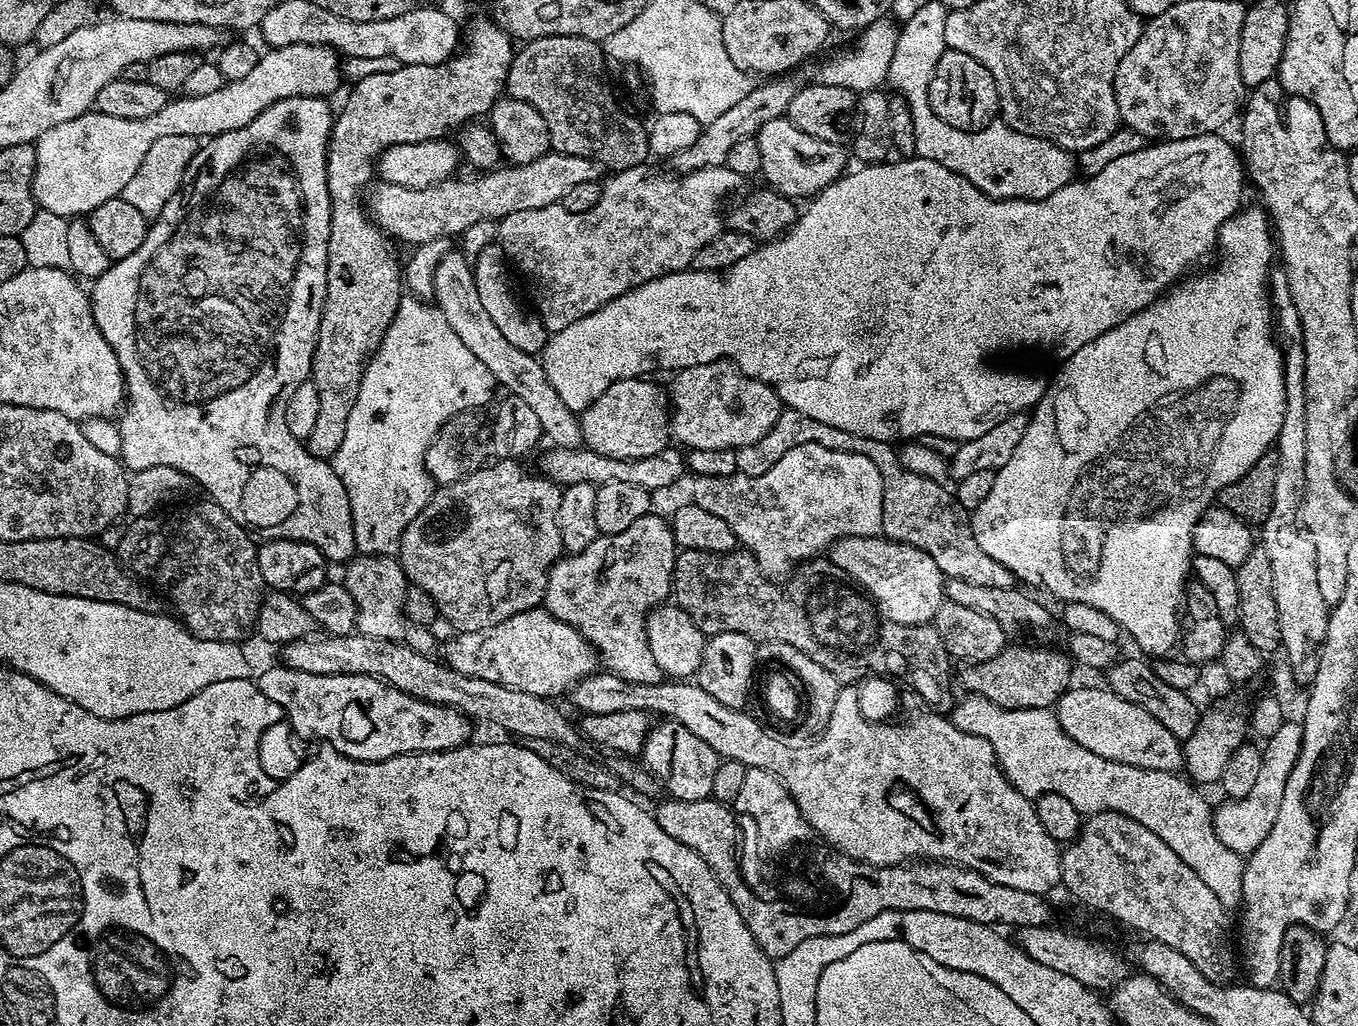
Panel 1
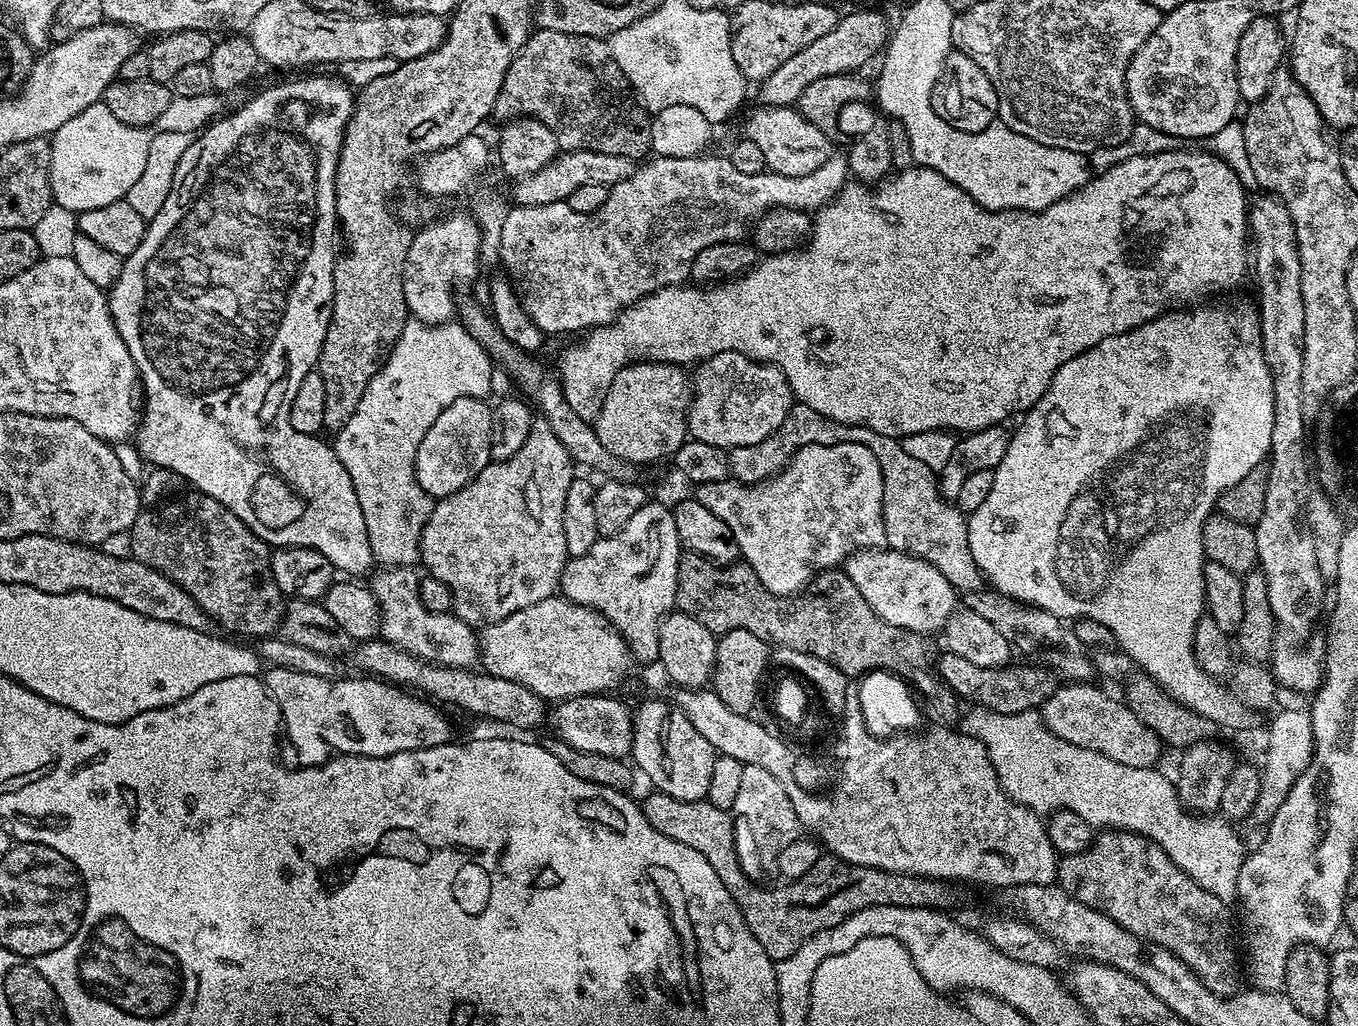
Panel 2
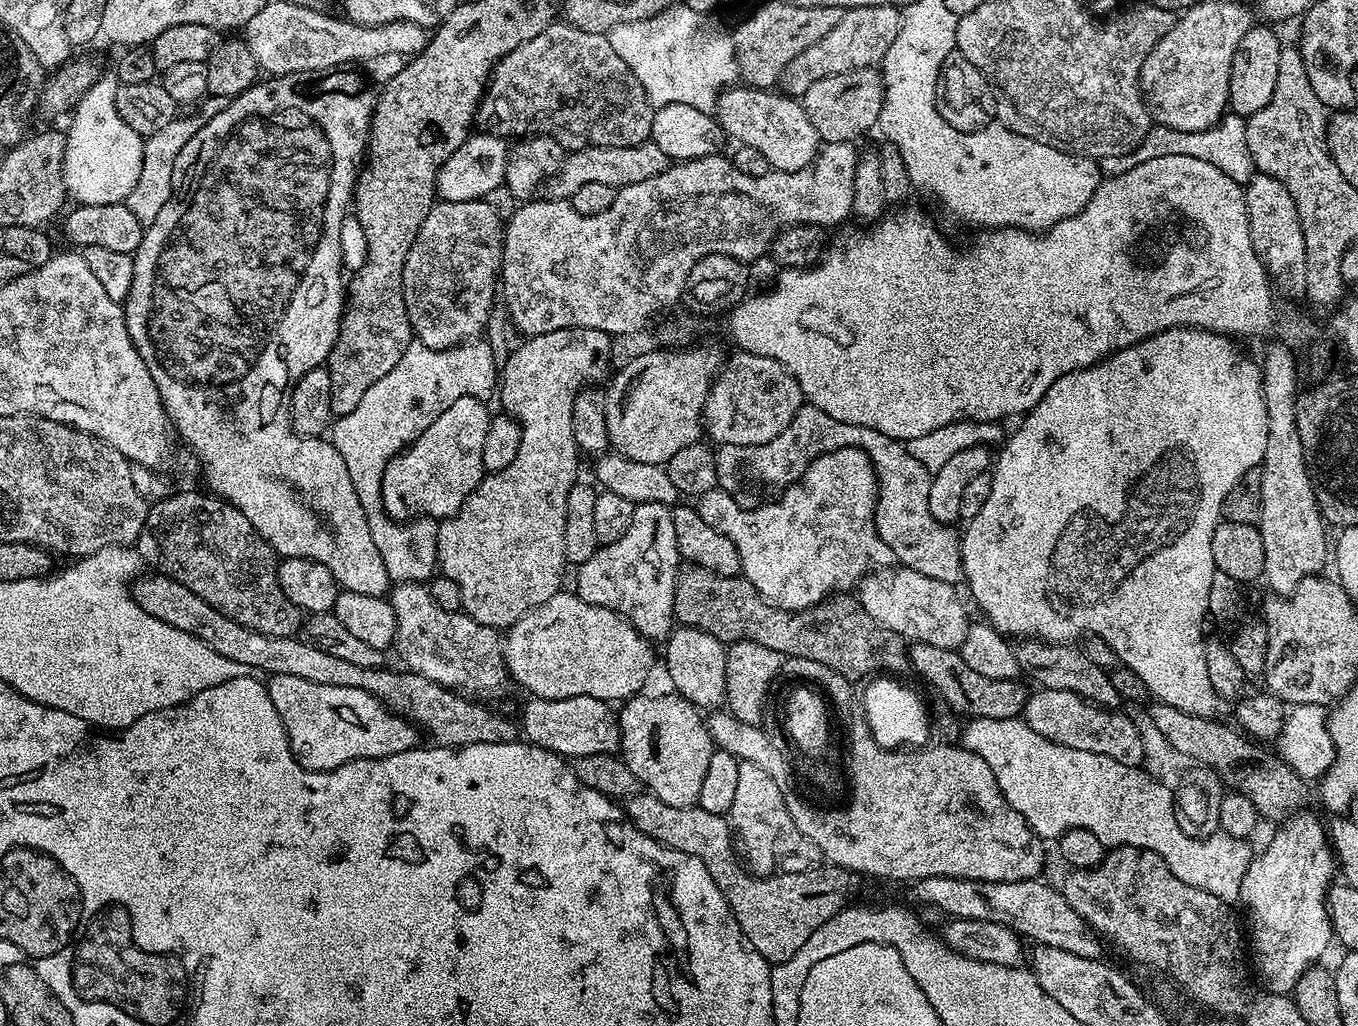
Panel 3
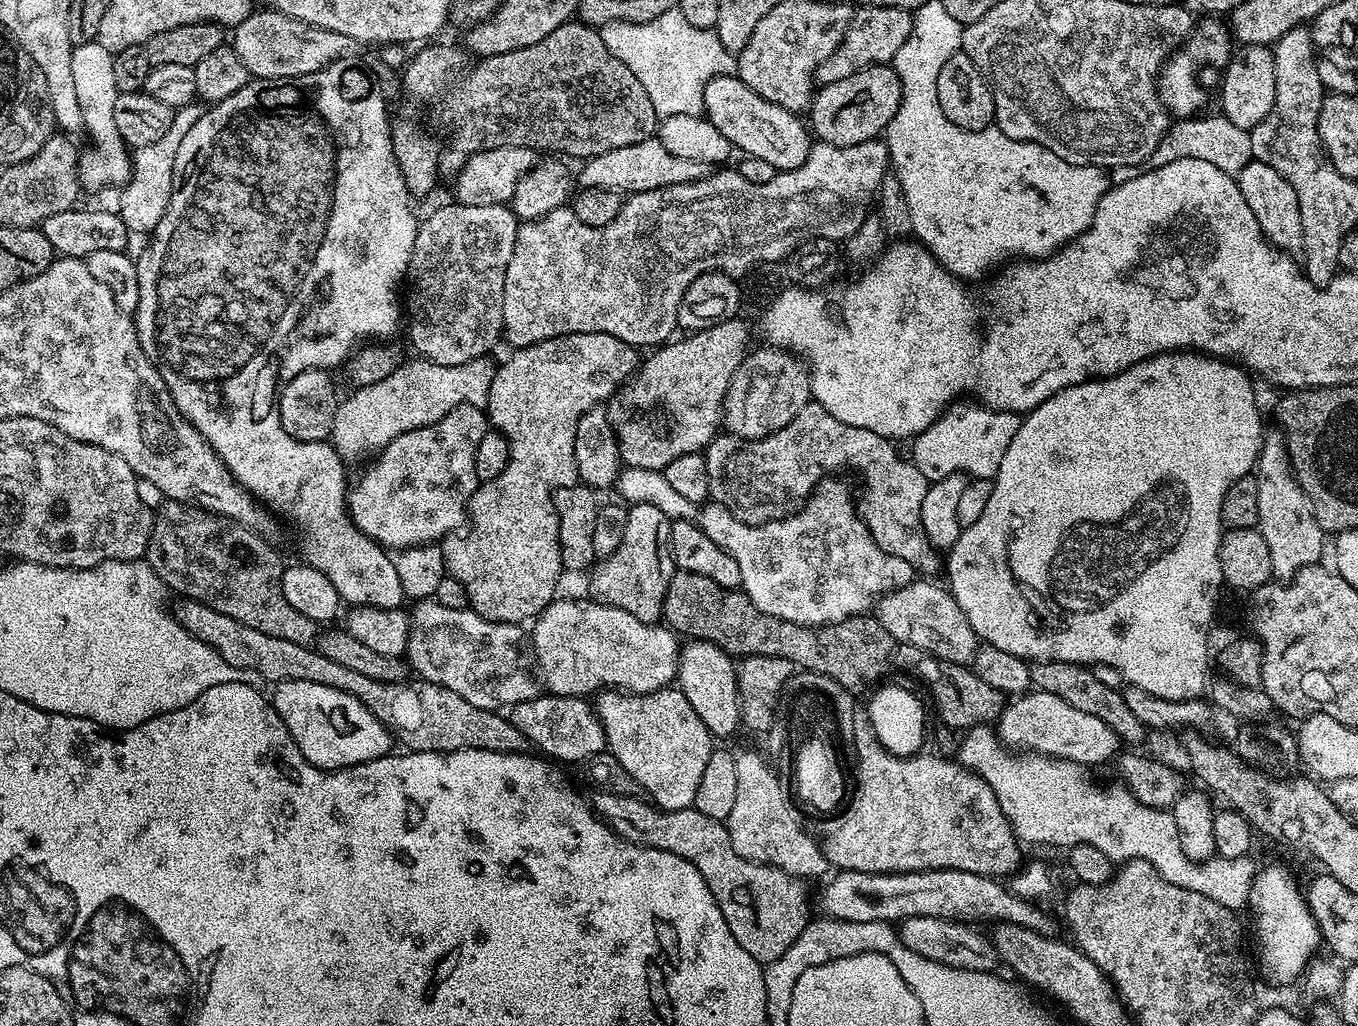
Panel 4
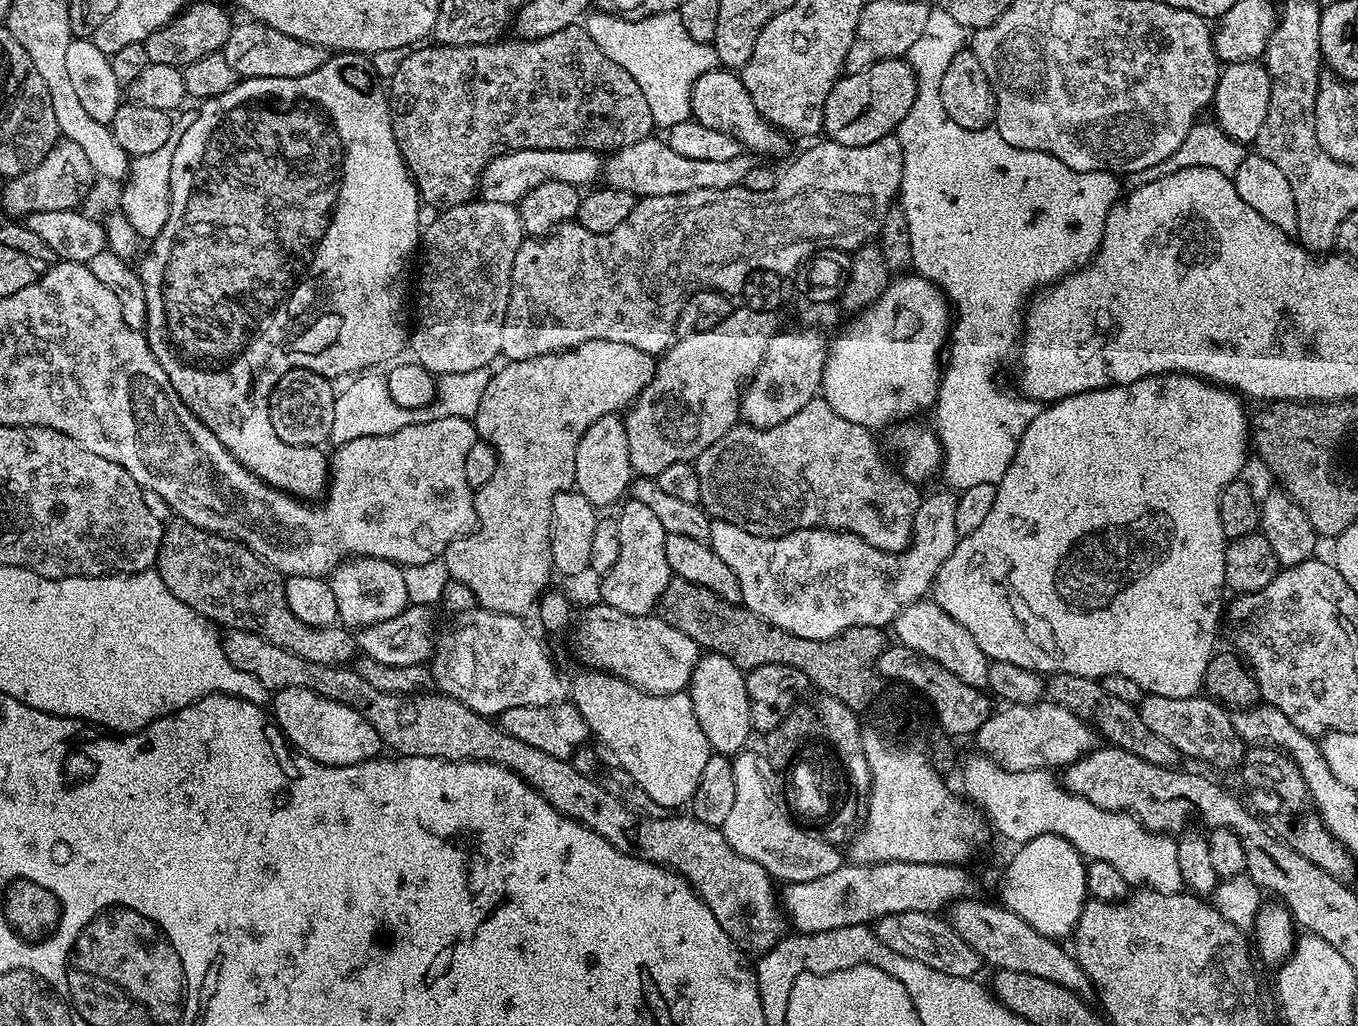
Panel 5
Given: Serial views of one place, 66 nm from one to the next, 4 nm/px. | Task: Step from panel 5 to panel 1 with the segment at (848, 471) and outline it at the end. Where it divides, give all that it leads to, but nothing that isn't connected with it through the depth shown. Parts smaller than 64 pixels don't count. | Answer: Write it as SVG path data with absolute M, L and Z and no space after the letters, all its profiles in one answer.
M784 408L778 422L758 442L750 442L746 446L735 449L737 456L737 472L747 476L766 474L786 450L799 444L826 444L829 446L847 446L851 451L861 452L868 458L869 465L880 471L880 480L884 483L884 497L880 500L880 524L883 535L900 544L909 544L934 558L938 562L938 570L945 577L975 582L978 586L998 586L999 588L1017 587L1016 575L1002 562L994 562L990 554L978 546L972 529L972 517L969 509L963 508L951 491L944 489L939 480L922 478L913 472L907 472L900 464L897 449L887 440L862 438L854 434L846 434L846 430L834 430L834 426L826 426L826 422L814 422L814 418L798 414L792 408Z

